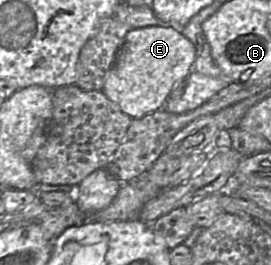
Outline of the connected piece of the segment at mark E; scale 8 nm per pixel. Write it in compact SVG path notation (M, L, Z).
M168 24L136 28L127 33L105 77L103 93L132 119L163 108L178 82L192 72L194 44Z

